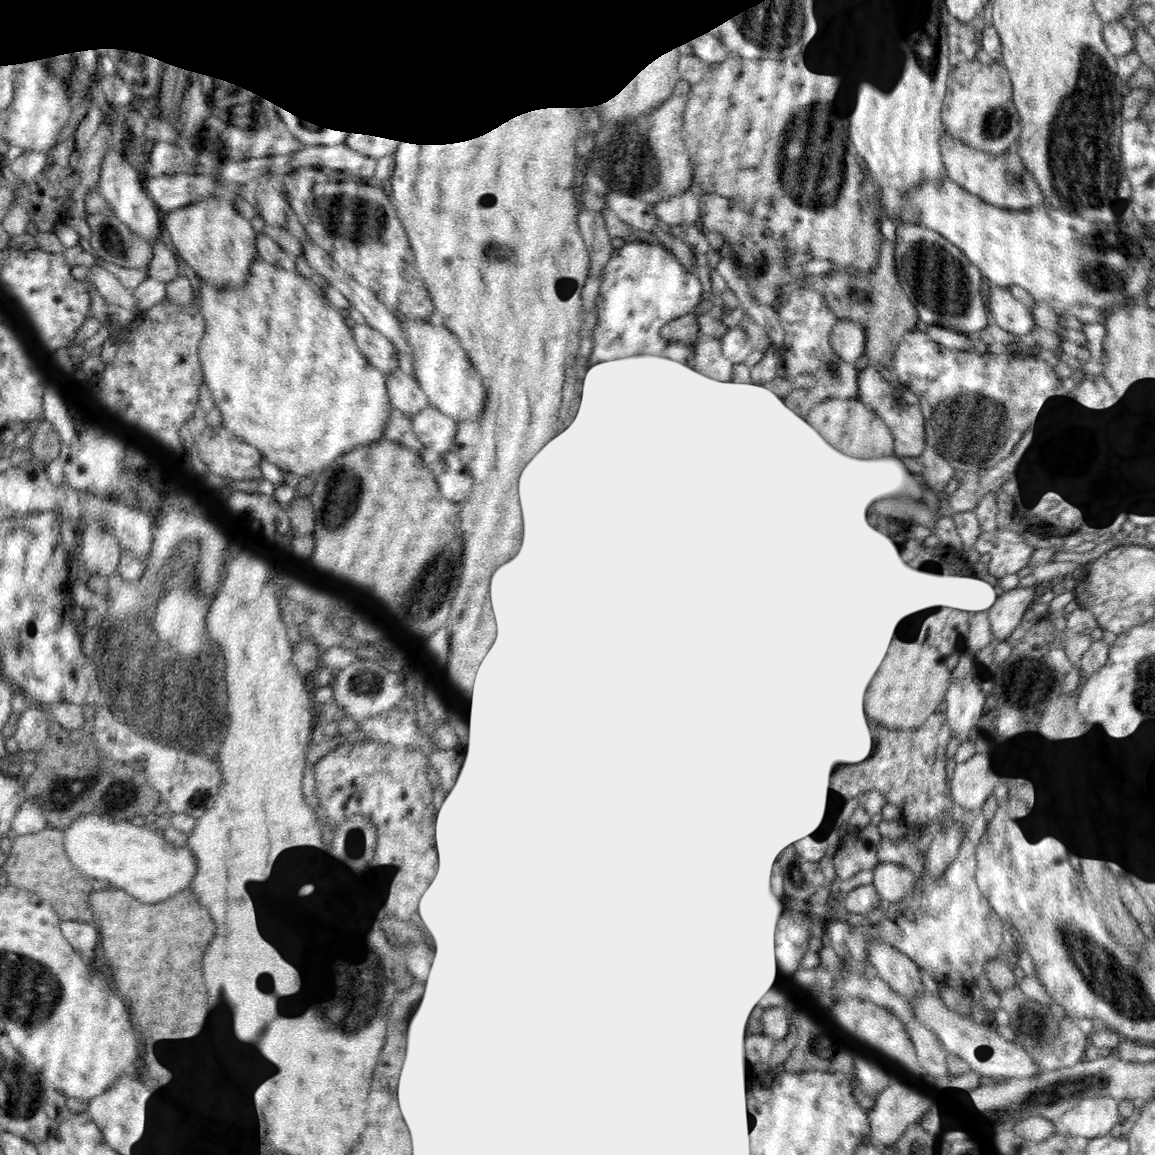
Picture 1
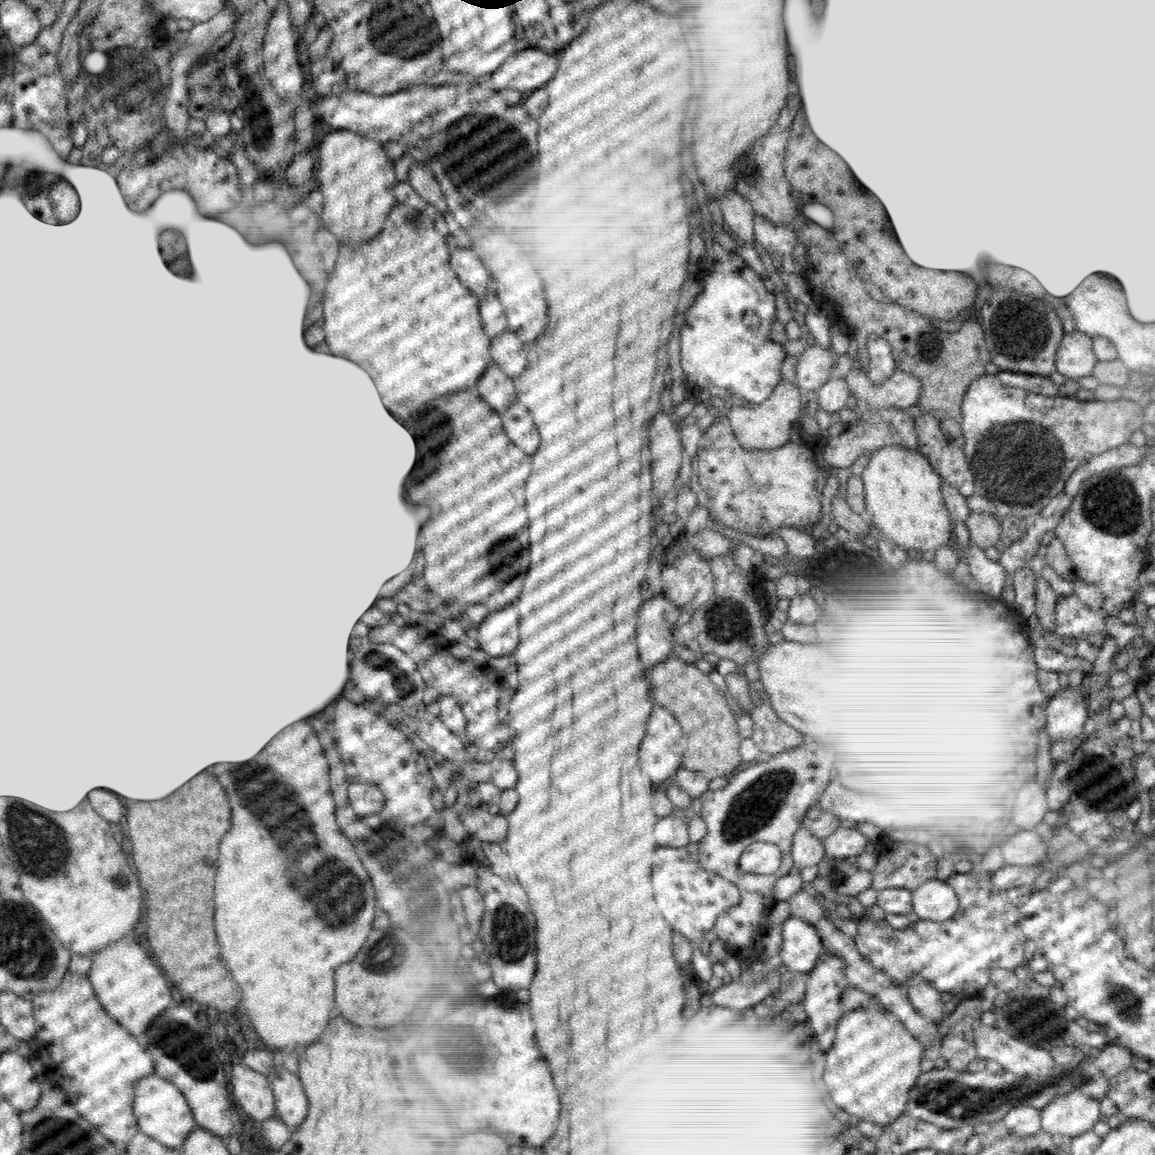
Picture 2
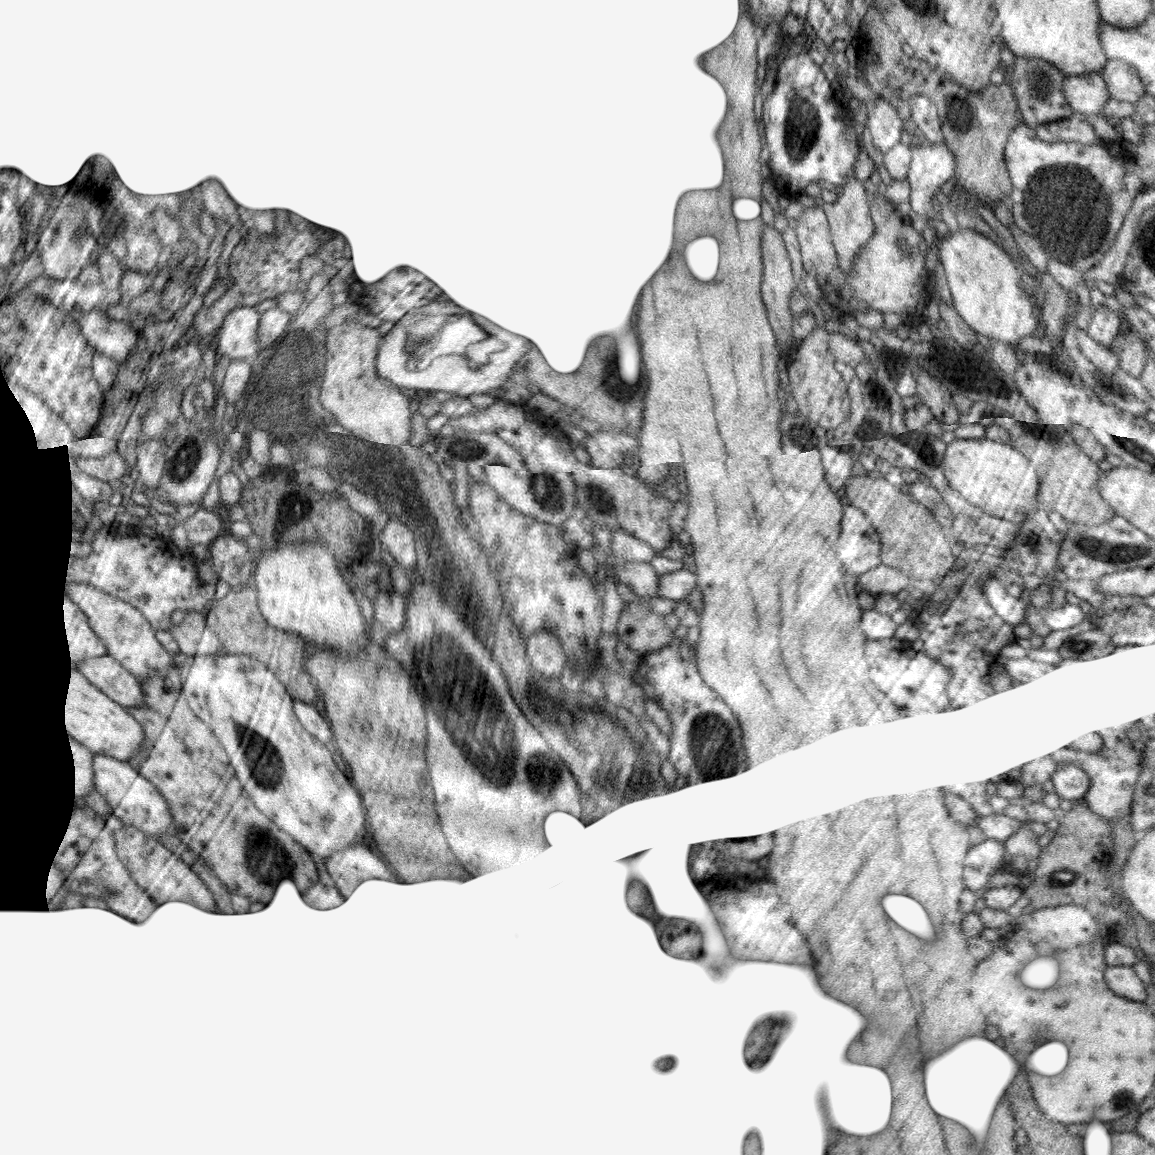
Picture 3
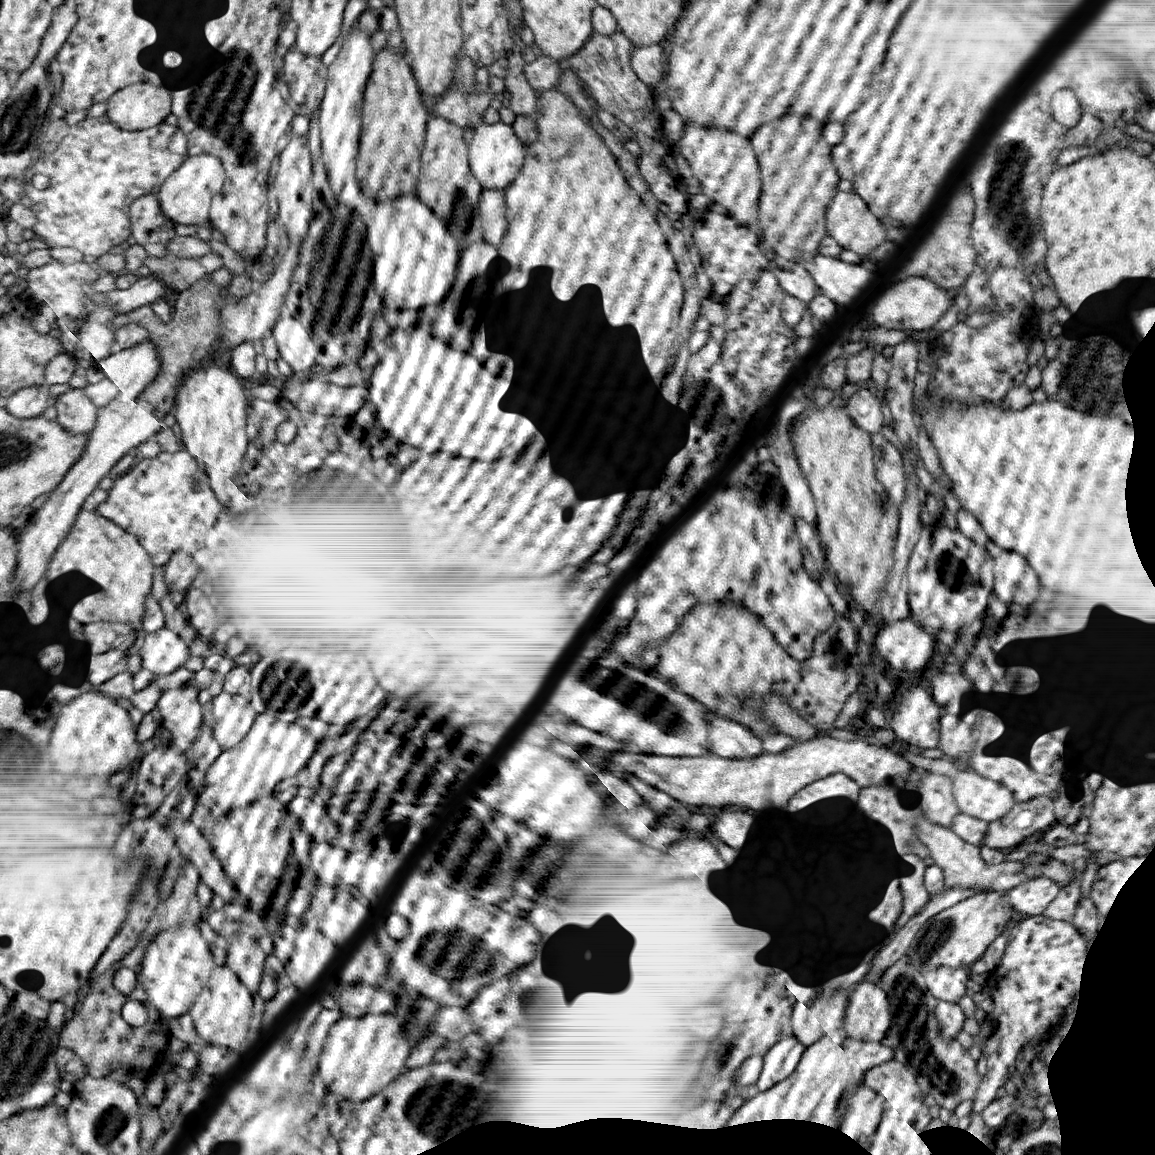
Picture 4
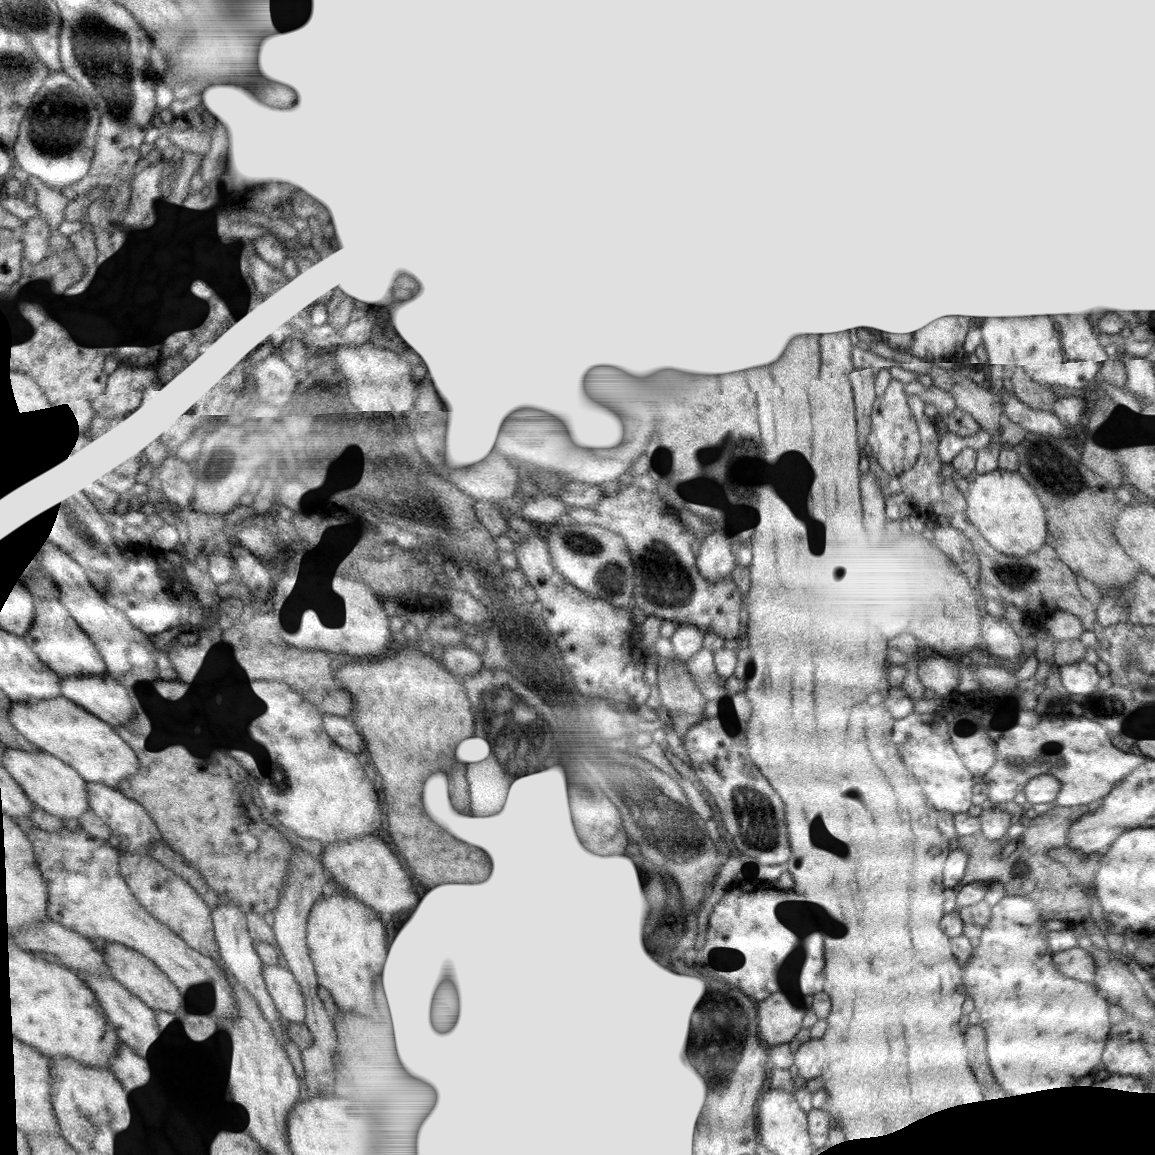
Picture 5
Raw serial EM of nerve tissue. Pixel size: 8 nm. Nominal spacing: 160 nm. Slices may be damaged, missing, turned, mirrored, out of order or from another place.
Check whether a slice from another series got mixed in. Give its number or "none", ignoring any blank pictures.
4

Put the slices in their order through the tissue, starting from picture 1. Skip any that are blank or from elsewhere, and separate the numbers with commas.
1, 2, 3, 5

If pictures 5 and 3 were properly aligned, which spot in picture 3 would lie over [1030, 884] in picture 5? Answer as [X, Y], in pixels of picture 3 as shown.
[1062, 893]

